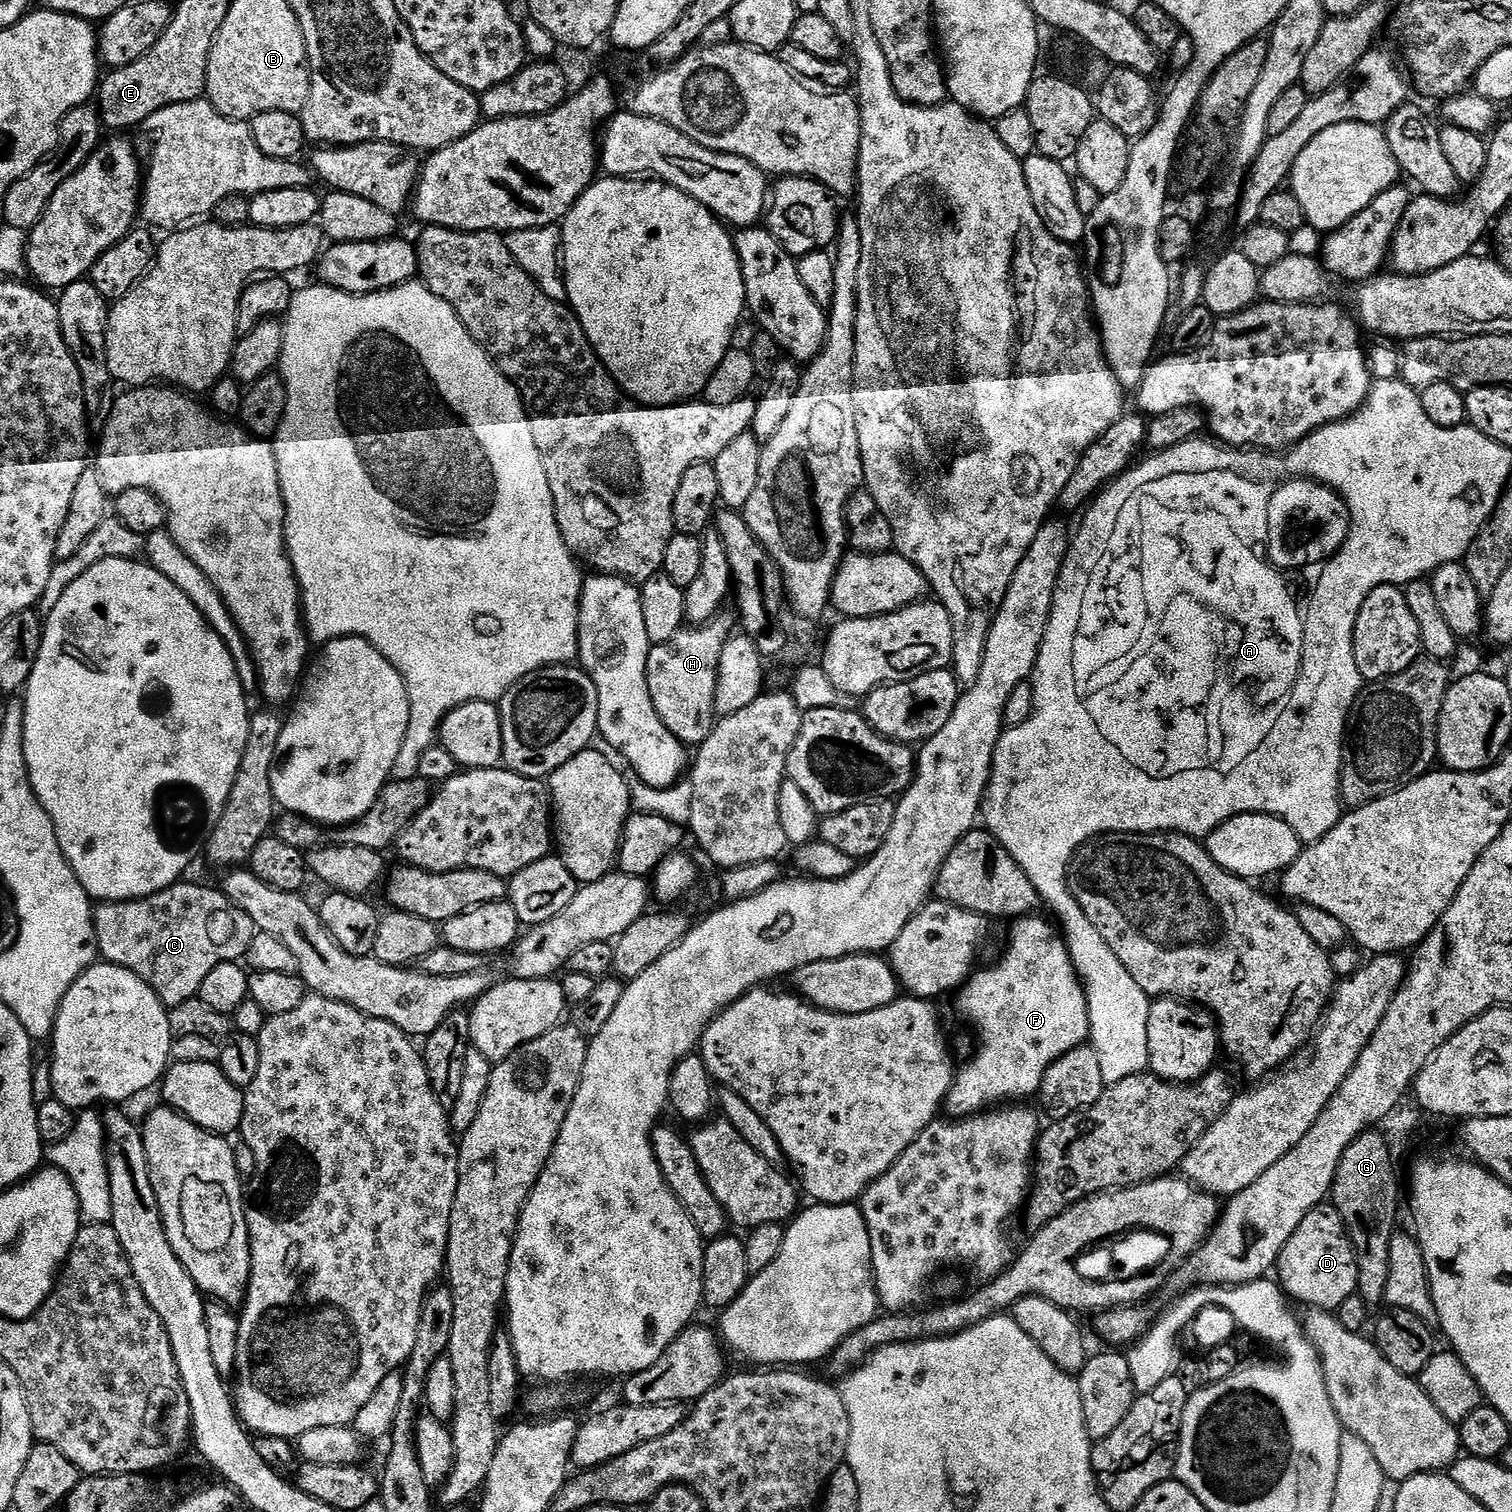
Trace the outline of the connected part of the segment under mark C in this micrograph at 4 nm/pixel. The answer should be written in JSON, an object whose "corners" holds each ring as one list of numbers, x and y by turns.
{"corners":[[177,882,153,896,137,900,110,900,95,909,92,921,96,927,96,946,107,963,117,964,142,978,154,994,171,1010,182,1002,197,999,202,981,219,964,243,961,250,950,250,942,258,931,256,924,219,887,203,888,200,884]]}

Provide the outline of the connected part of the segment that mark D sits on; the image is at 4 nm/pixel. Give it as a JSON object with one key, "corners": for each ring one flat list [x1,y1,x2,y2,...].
{"corners":[[1331,1202,1318,1205,1302,1218,1298,1230,1290,1234,1290,1242,1282,1246,1274,1272,1285,1297,1312,1308,1335,1310,1346,1302,1346,1298,1357,1295,1358,1270,1354,1250,1342,1214,1338,1214]]}

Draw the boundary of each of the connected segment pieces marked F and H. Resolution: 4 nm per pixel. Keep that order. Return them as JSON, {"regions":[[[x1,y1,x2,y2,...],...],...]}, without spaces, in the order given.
{"regions":[[[1040,914,1030,916,1021,916,1011,921,1008,932,1008,949,1004,952,1004,957,997,962,993,968,981,967,979,970,973,971,972,975,960,985,955,993,956,1008,960,1011,960,1016,966,1023,972,1024,972,1028,976,1031,976,1040,980,1043,980,1049,972,1056,969,1064,959,1065,958,1071,954,1076,952,1089,948,1091,946,1101,946,1112,952,1118,967,1118,975,1116,978,1112,983,1112,993,1106,999,1105,1001,1102,1024,1102,1027,1096,1035,1097,1042,1086,1042,1078,1046,1074,1048,1067,1054,1062,1058,1062,1058,1058,1062,1058,1062,1054,1066,1054,1075,1048,1083,1048,1089,1043,1090,1037,1090,1014,1088,1013,1088,993,1085,985,1082,983,1078,970,1074,966,1072,956,1068,952,1068,946,1064,943,1064,937,1055,927,1051,928,1046,924]],[[721,614,713,618,709,624,685,626,680,629,670,642,653,644,648,655,648,685,650,698,654,702,654,710,658,710,658,718,685,746,699,746,716,726,717,714,714,706,714,690,718,682,718,658,722,658,722,646,726,646,729,636,734,632,734,620]]]}

